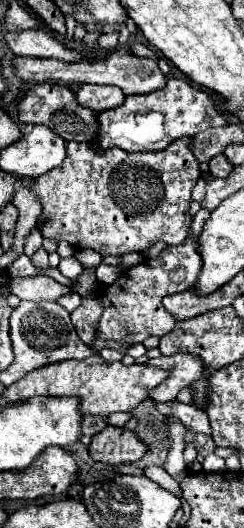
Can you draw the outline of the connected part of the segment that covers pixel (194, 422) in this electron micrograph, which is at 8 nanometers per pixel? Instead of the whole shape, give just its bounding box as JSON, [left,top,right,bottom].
[155,400,211,436]

